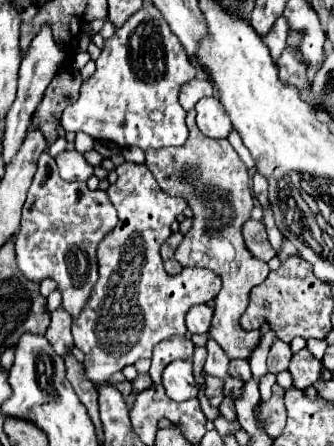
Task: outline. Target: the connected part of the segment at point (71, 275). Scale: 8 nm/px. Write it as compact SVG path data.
M42 153L38 159L38 169L34 173L34 181L28 191L28 199L22 209L20 231L16 235L16 263L20 271L36 283L44 279L52 279L56 289L62 293L62 309L72 317L80 317L80 309L88 303L92 289L98 281L98 263L96 263L96 249L104 235L108 235L118 225L118 213L110 203L108 195L100 189L92 191L84 181L64 181L58 175L56 163L48 153Z

